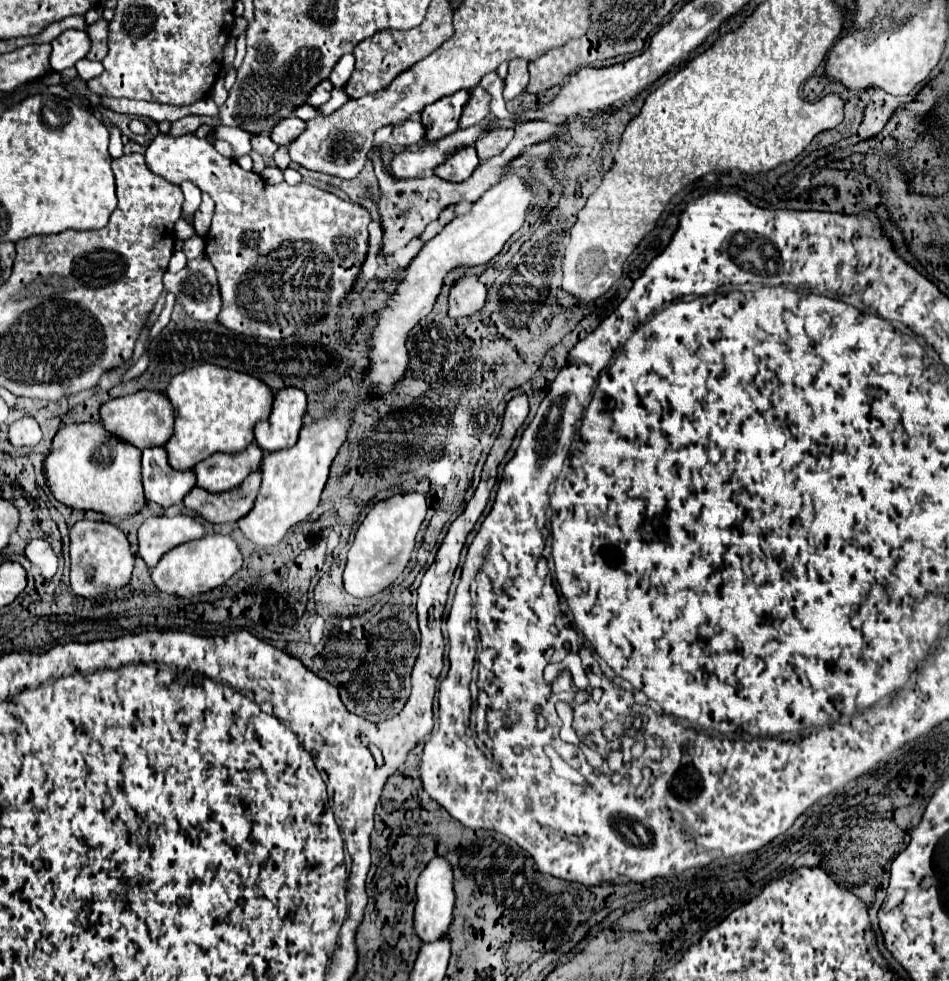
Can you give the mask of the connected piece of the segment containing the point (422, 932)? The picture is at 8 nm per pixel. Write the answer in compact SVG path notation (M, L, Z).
M435 856L429 862L429 868L425 868L417 880L417 904L415 904L415 922L413 928L417 936L429 944L433 940L441 940L445 936L449 924L451 924L451 912L453 912L453 872L449 862L443 856Z

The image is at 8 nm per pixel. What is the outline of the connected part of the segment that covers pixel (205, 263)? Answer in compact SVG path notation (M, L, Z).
M205 254L189 260L177 274L165 272L163 284L175 294L177 302L183 304L191 318L199 322L217 322L221 312L221 294L215 268Z

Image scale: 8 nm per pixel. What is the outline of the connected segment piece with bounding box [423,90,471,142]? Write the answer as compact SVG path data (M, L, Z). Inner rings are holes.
M461 90L455 92L451 96L445 96L441 100L437 100L435 104L427 106L423 110L423 124L427 128L427 142L435 142L451 132L457 130L457 122L459 116L463 112L463 106L469 100L469 90Z

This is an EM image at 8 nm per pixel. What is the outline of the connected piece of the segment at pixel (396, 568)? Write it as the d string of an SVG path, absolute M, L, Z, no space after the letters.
M419 492L395 494L389 500L377 502L361 522L353 546L347 554L343 586L355 598L369 598L389 588L407 568L419 526L427 514L425 496Z

